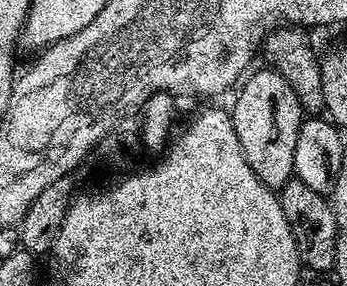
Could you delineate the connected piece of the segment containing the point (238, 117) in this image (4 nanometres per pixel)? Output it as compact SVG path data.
M273 67L261 68L255 68L241 82L242 90L240 85L232 116L236 139L240 139L240 151L244 151L248 167L252 167L260 183L264 183L269 189L280 191L294 177L296 139L304 120L304 110L296 91L292 91L284 75L277 73Z

